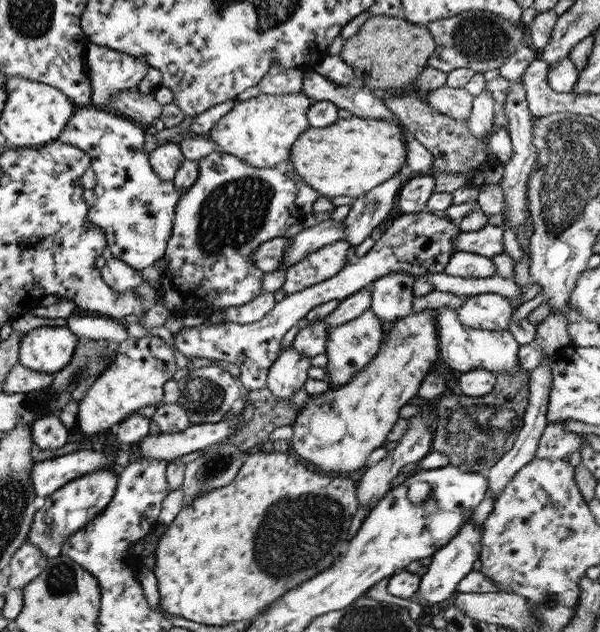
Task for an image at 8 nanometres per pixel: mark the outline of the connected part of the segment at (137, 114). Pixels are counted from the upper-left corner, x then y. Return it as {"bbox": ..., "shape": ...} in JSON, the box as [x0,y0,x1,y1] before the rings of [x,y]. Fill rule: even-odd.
{"bbox":[108,89,162,125],"shape":[[[123,89],[112,99],[108,110],[135,121],[140,125],[153,124],[160,118],[162,105],[153,94],[144,95],[135,89]]]}

